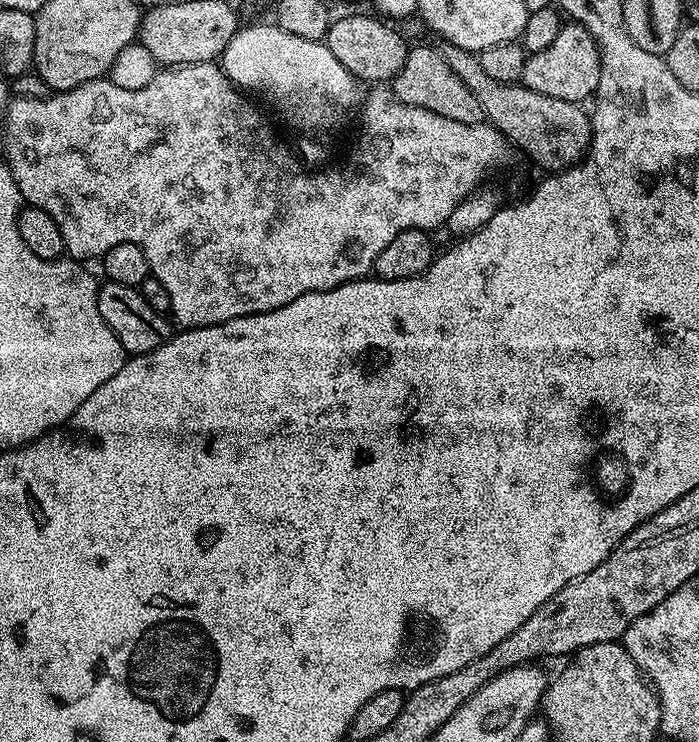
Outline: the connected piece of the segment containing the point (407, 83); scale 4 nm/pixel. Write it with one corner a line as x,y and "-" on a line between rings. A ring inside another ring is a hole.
409,47
406,62
402,62
402,70
390,82
390,91
398,99
410,106
418,106
438,114
442,118
450,118
463,124
478,124
484,120
484,111
478,98
470,94
470,86
450,70
443,51
432,48

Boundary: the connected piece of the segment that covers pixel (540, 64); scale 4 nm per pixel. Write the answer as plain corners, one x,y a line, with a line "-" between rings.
575,22
565,23
546,50
529,55
522,83
538,94
550,94
550,98
562,98
571,104
580,104
587,96
589,99
600,85
600,48
590,30

